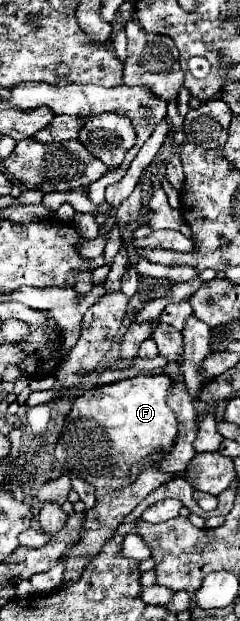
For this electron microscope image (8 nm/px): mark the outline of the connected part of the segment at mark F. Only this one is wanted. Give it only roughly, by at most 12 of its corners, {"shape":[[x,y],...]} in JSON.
{"shape":[[166,375],[74,399],[56,445],[96,485],[64,585],[82,577],[122,519],[173,478],[130,467],[178,435]]}

